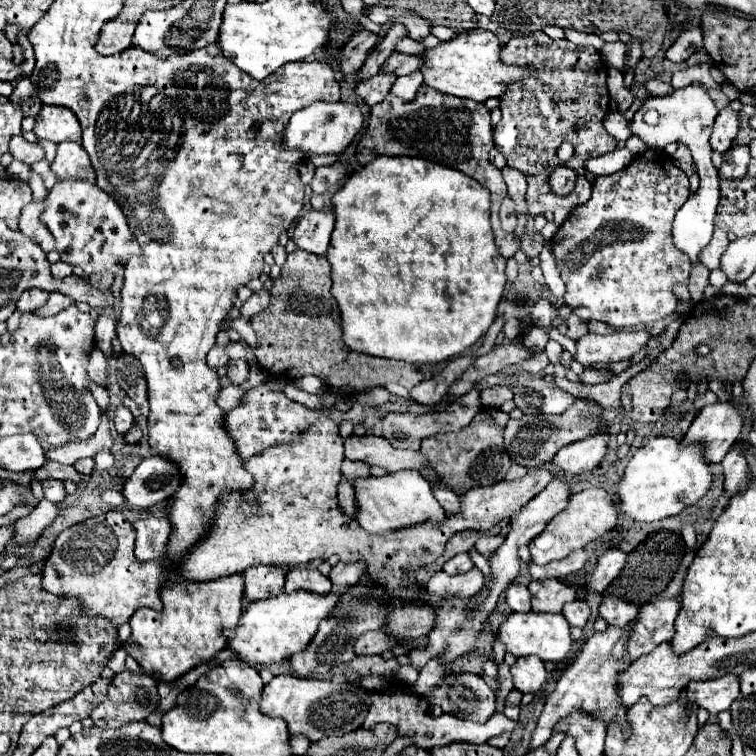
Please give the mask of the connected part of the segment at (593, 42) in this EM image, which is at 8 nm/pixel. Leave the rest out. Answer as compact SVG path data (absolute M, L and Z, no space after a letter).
M567 29L567 31L565 31L565 37L567 37L569 41L573 41L575 45L581 45L581 47L593 47L593 49L597 49L597 53L601 53L601 47L603 47L603 43L605 43L599 35L577 33L577 31L573 31L573 29Z

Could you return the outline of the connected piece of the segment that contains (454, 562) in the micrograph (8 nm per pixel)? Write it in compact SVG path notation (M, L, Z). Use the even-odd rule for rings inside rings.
M459 553L455 555L453 559L449 559L445 565L443 565L443 571L449 573L449 575L459 575L459 573L467 573L473 569L473 561L469 557L469 553Z

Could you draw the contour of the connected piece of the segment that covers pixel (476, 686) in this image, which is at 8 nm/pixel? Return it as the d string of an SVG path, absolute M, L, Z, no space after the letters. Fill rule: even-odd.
M451 673L449 677L445 677L441 687L433 689L425 697L431 705L439 705L445 713L455 715L459 719L471 719L471 721L477 721L477 723L485 723L495 713L495 693L491 691L491 687L479 675L469 675L469 673L453 675Z

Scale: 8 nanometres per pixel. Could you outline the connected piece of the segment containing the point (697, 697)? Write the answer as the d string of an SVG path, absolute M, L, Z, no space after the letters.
M725 675L721 679L709 681L693 681L687 687L687 707L703 707L711 715L727 711L729 705L737 699L739 679L735 675Z

